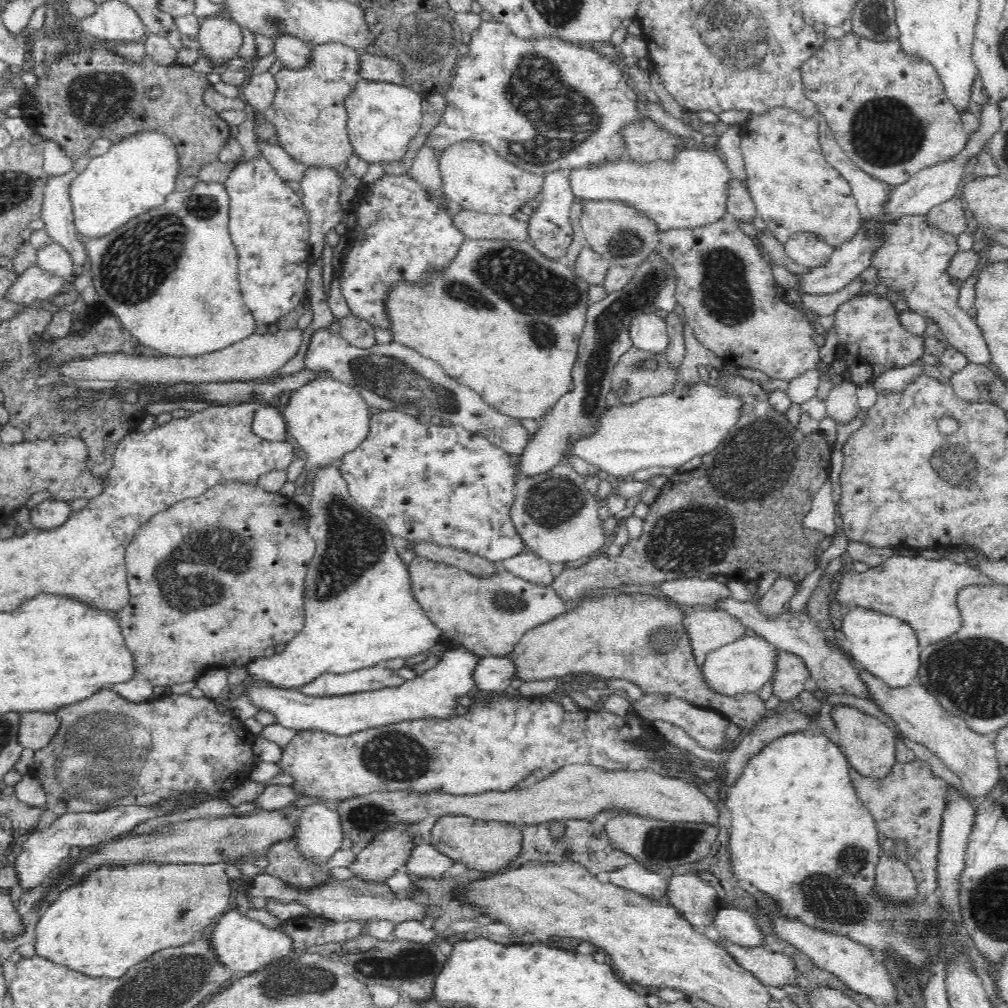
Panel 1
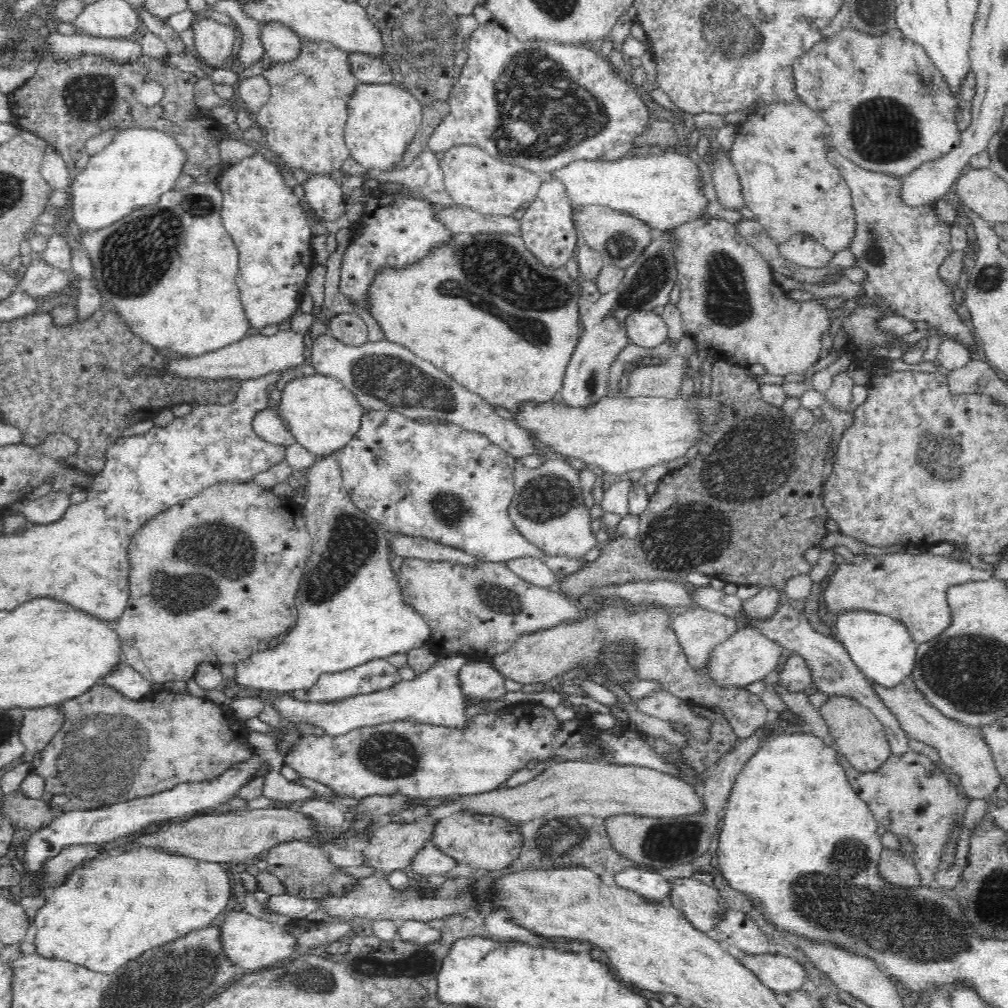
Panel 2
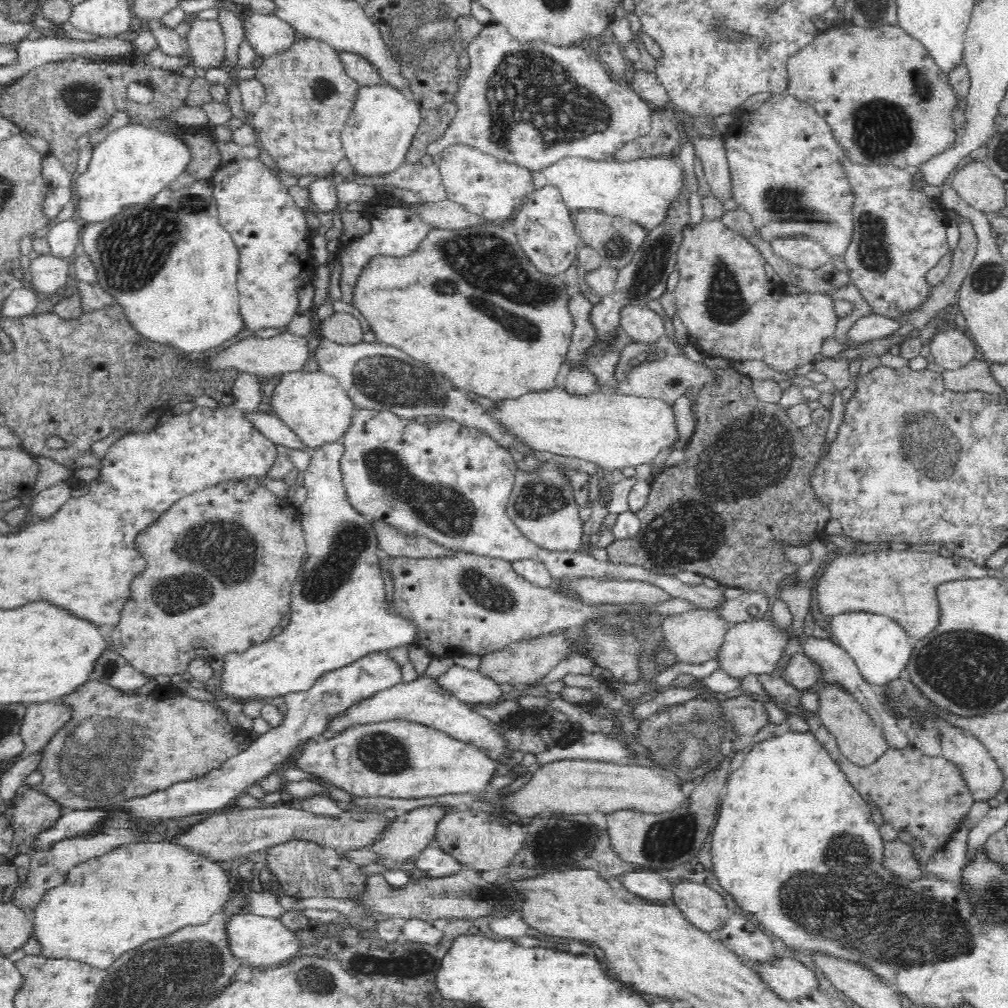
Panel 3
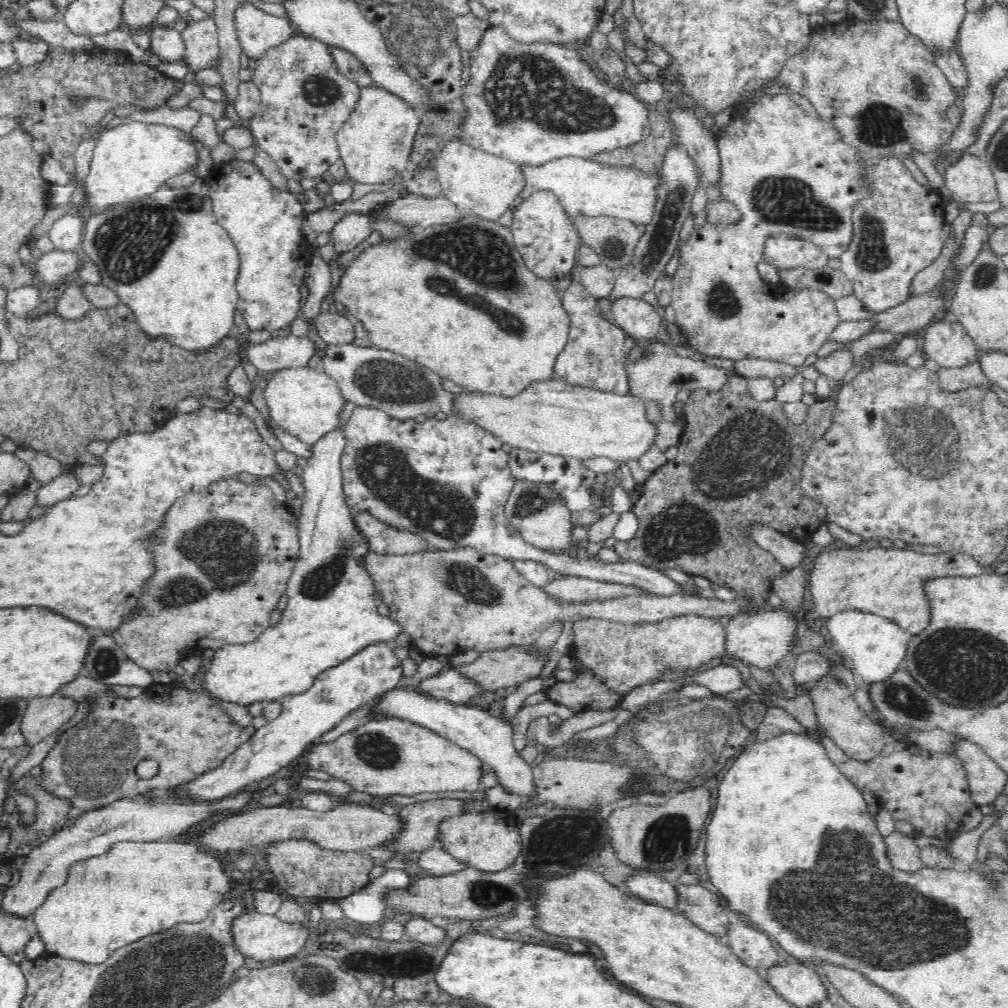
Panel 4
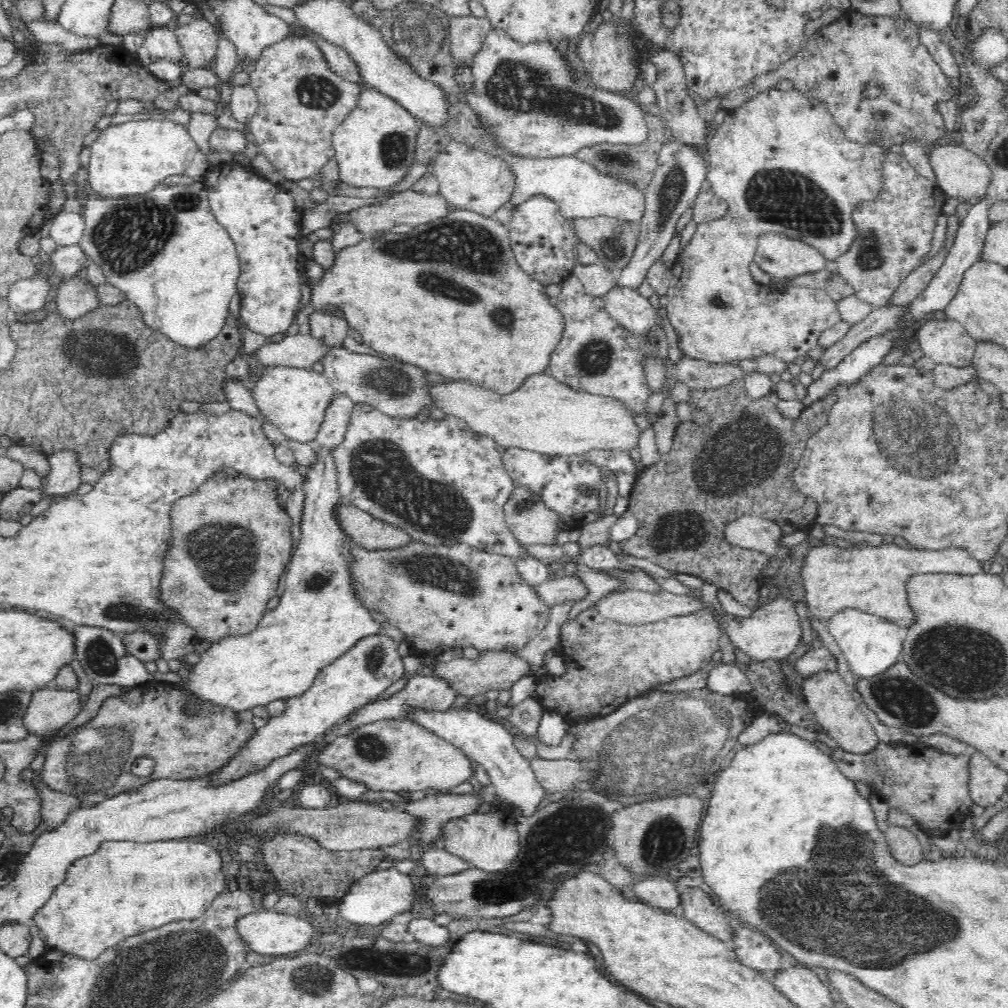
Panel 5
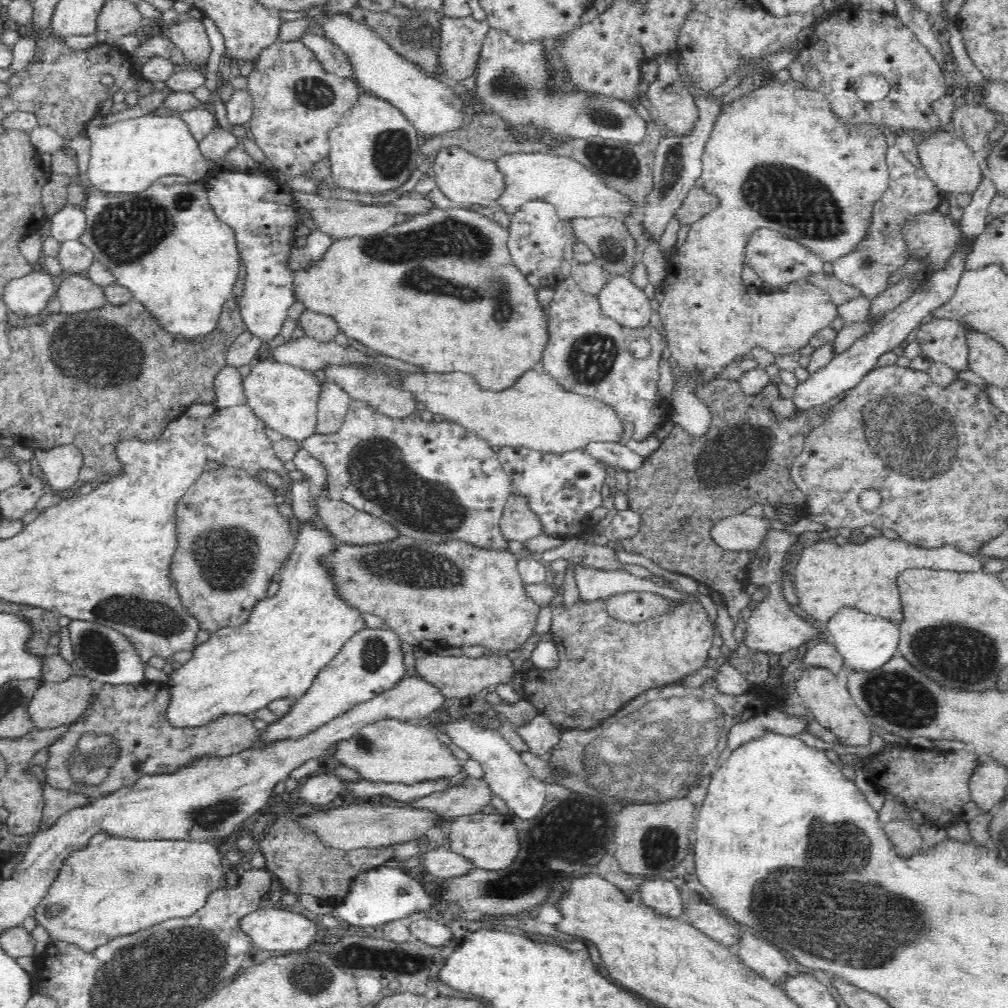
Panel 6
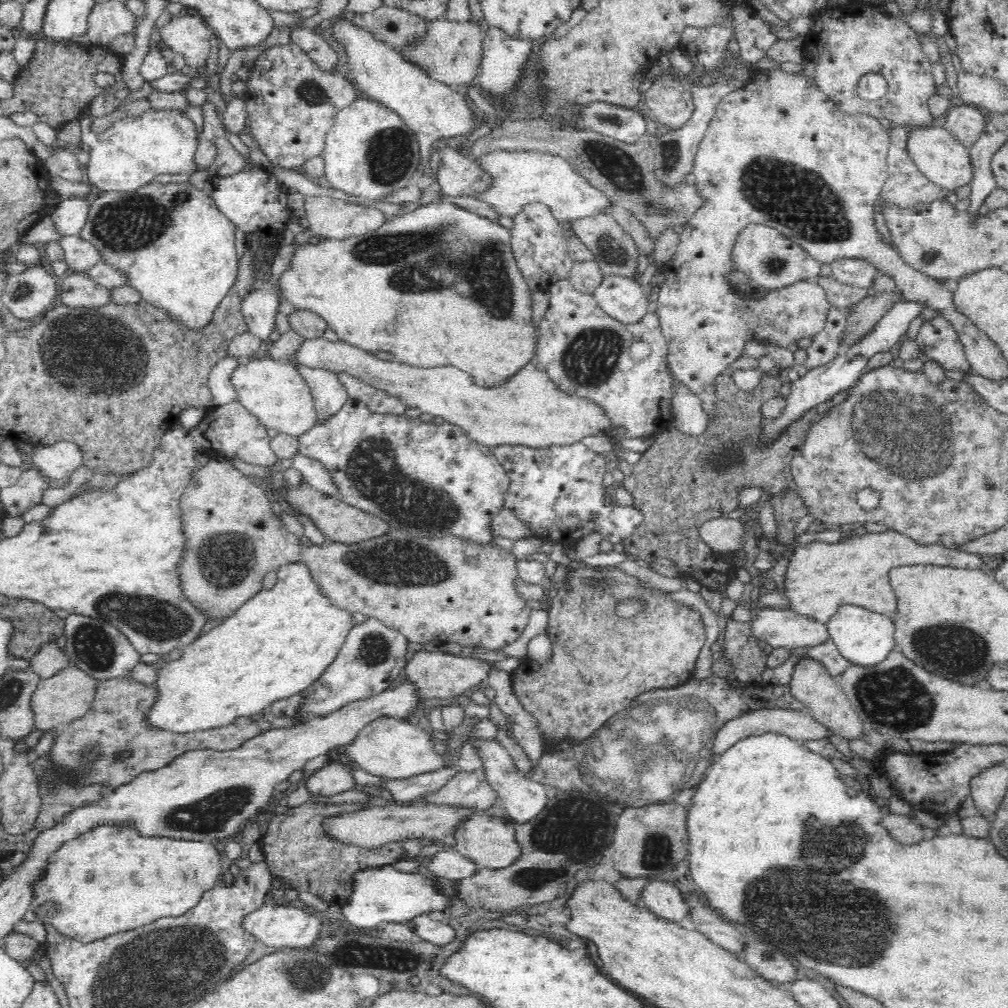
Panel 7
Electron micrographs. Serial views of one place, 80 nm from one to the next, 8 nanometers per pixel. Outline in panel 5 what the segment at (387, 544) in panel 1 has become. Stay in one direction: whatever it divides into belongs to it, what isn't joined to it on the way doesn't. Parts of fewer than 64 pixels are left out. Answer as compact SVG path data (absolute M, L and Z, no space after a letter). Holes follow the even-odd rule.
M334 390L334 396L331 396L324 410L322 424L315 439L318 444L317 464L306 474L306 480L301 487L305 492L304 512L291 557L282 575L276 608L266 607L255 627L248 632L228 633L217 641L212 641L200 654L200 660L187 666L179 683L179 691L182 691L182 696L179 696L182 699L181 712L186 719L193 720L200 716L202 708L206 706L209 706L209 710L230 708L238 713L252 710L256 706L267 706L273 700L298 697L311 688L316 675L325 666L332 664L359 638L384 631L382 623L378 623L371 616L370 610L364 608L353 594L346 563L349 551L355 546L342 535L333 516L333 508L340 502L340 498L337 491L338 477L329 450L342 441L354 406L348 396Z

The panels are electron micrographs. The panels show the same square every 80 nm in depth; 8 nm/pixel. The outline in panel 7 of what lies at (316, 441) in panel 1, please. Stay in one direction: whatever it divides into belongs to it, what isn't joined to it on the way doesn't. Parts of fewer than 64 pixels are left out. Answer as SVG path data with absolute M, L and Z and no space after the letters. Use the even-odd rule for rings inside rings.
M248 358L246 364L237 364L229 374L239 404L248 410L267 429L290 436L302 436L316 424L317 410L308 385L288 362Z

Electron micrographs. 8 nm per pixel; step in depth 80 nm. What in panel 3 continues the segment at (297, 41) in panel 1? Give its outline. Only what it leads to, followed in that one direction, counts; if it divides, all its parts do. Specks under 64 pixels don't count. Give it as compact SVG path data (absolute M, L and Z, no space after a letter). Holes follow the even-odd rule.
M246 12L241 25L243 39L250 44L256 57L280 52L288 48L298 36L290 23L272 13Z

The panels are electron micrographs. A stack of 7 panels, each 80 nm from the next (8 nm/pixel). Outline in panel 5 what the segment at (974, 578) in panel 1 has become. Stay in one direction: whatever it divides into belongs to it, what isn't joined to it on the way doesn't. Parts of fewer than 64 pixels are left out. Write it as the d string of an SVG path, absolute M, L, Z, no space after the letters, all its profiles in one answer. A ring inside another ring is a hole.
M823 542L813 544L800 570L800 578L804 582L805 606L811 615L825 623L841 610L855 608L907 628L913 623L913 614L905 599L907 577L920 573L975 575L984 572L981 561L958 547L913 549L890 542L882 542L878 546L868 545L866 548L838 548Z

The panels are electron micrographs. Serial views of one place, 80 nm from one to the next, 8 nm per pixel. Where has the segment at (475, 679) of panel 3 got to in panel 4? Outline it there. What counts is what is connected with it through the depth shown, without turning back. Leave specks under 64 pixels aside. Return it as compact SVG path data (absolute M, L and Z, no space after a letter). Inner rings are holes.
M451 669L420 680L415 688L424 696L434 700L445 700L450 704L468 704L470 698L476 698L485 693Z

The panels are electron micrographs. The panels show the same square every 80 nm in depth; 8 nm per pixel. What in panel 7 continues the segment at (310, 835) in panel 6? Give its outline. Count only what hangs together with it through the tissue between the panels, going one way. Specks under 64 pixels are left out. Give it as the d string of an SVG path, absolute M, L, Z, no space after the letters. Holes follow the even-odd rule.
M310 801L295 808L288 808L282 815L267 821L265 833L260 839L267 870L271 874L286 879L292 888L298 891L309 891L313 895L328 900L340 894L340 897L346 897L340 898L340 902L348 904L353 892L352 873L406 859L402 841L389 842L378 848L364 848L344 844L326 833L326 827L324 827L326 820L332 816L341 815L342 812L362 812L365 809L362 804L324 805Z

